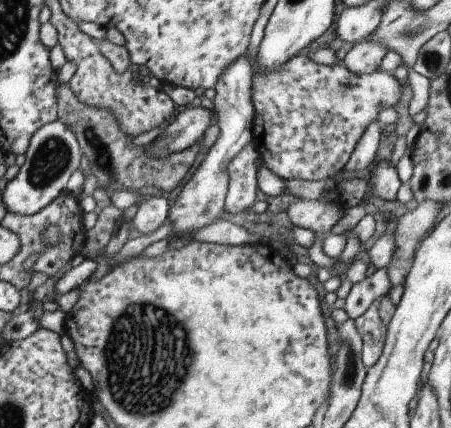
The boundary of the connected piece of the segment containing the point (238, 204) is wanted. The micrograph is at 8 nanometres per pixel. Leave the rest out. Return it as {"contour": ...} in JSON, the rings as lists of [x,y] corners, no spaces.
{"contour":[[[246,144],[234,160],[228,164],[228,190],[225,200],[225,210],[230,214],[245,212],[246,208],[252,207],[259,196],[256,182],[256,160],[260,158],[259,152],[253,145]]]}

